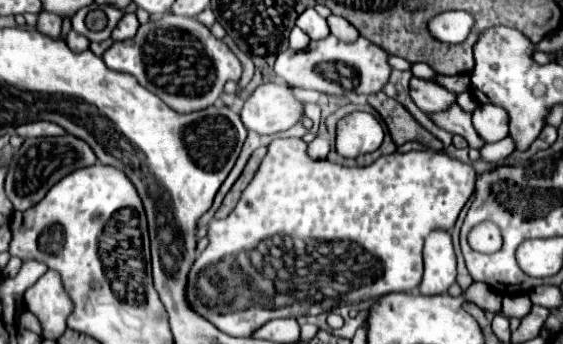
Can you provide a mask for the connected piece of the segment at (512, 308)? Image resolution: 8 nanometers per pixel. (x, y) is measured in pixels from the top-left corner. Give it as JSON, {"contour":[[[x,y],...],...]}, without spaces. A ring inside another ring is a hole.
{"contour":[[[505,296],[503,298],[503,316],[507,318],[523,318],[531,310],[531,300],[527,296]]]}

